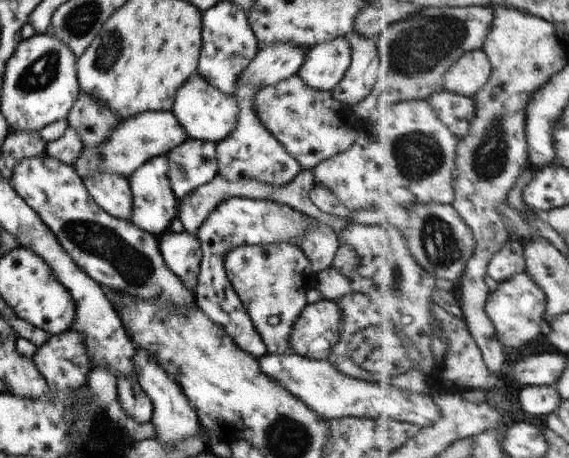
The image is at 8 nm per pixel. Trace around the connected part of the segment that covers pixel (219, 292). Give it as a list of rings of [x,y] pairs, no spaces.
[[[228,197],[209,213],[202,226],[196,231],[202,251],[197,283],[192,291],[196,306],[213,322],[218,323],[231,337],[240,350],[253,356],[263,356],[266,347],[255,331],[248,313],[233,291],[224,273],[223,258],[228,249],[237,245],[290,244],[299,248],[299,239],[308,229],[308,216],[287,205],[271,200],[258,200],[245,197]]]

